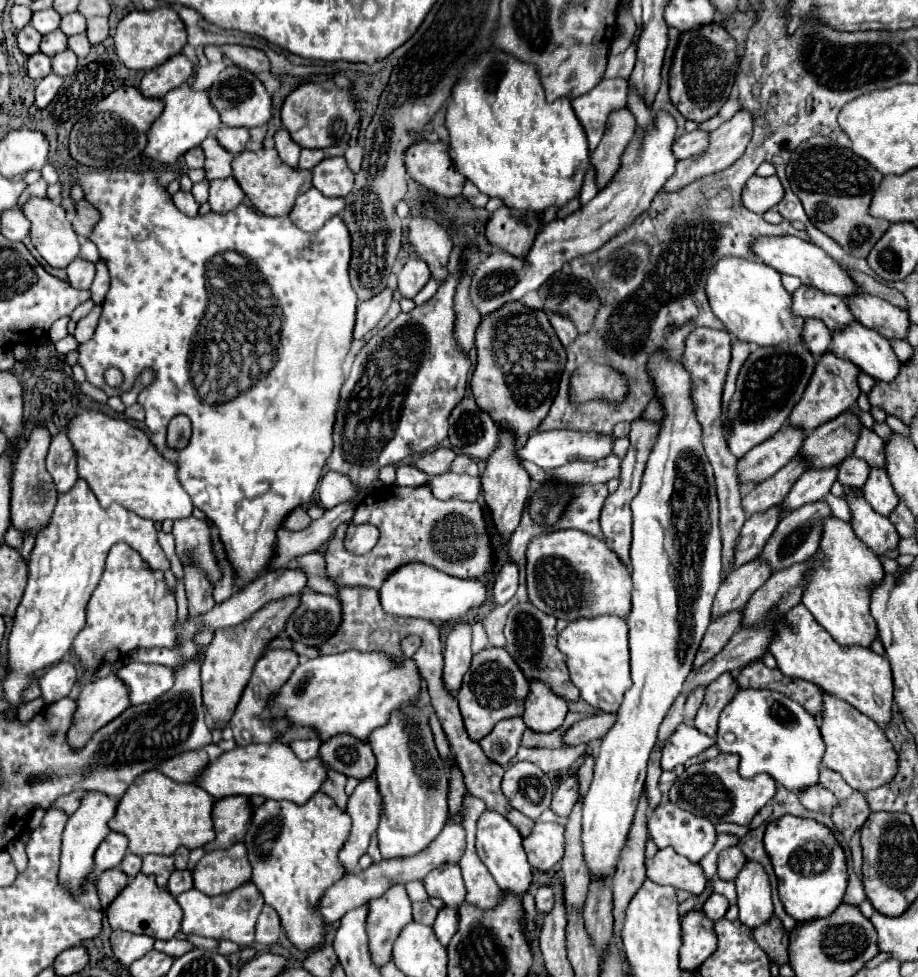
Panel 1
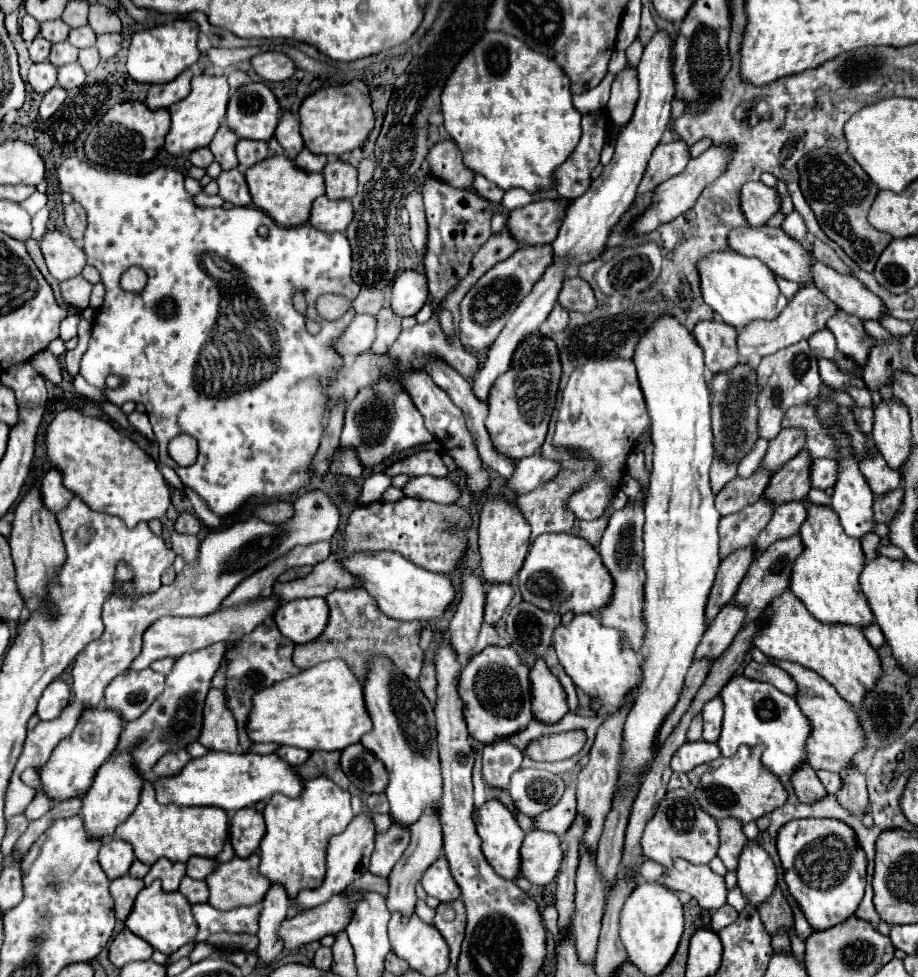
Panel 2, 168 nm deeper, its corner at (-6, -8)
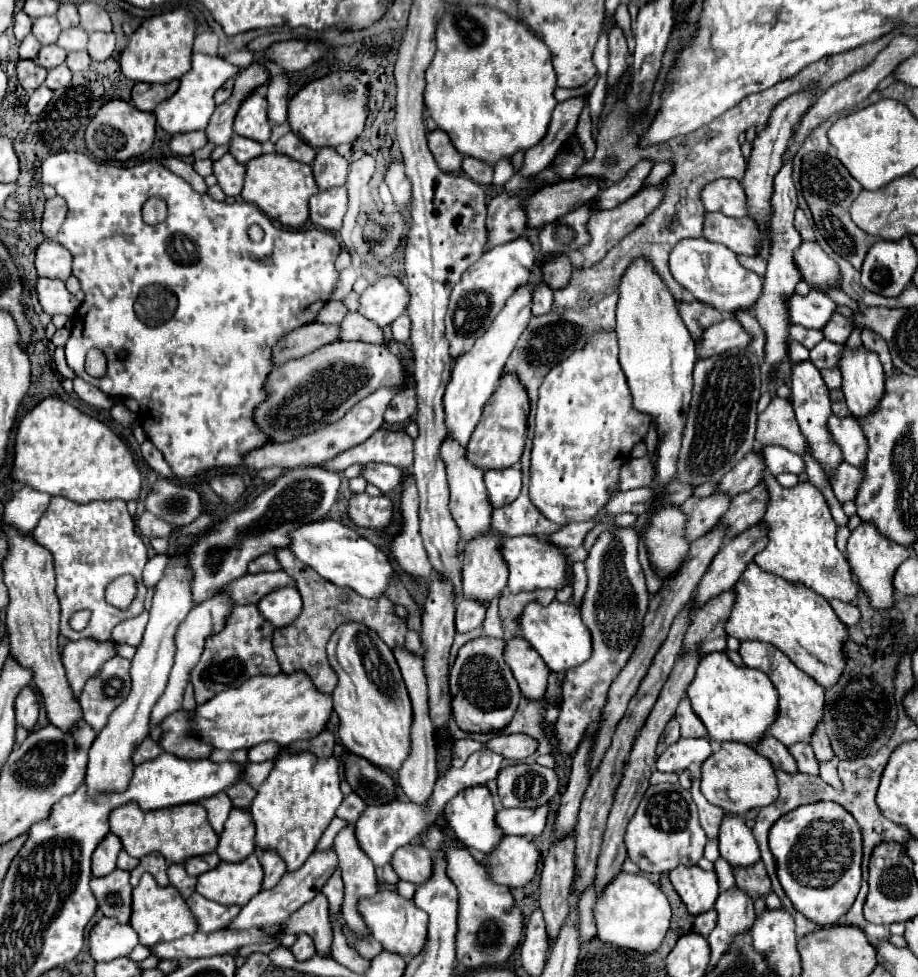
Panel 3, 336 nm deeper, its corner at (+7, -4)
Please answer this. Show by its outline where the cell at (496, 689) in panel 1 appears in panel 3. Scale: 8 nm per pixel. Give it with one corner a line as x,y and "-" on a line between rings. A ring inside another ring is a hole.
481,636
467,642
449,672
449,690
453,716
461,730
465,732
499,732
509,724
517,702
521,698
517,680
511,674
511,668
503,660
505,640

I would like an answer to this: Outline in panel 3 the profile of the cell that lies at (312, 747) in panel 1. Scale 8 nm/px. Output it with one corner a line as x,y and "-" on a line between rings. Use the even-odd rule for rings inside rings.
259,744
247,750
247,758
249,762
265,762
265,760
273,760
279,754
281,746
279,744

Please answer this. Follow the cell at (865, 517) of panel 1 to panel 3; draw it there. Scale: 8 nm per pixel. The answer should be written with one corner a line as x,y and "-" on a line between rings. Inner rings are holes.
803,360
803,362
797,362
793,366
793,372
791,372
791,392
793,392
793,408
795,408
795,416
797,416
797,422
799,422
799,428
805,436
805,440
809,442
811,450
813,450
813,456
823,464
823,470
827,472
833,472
833,464
839,464
841,462
841,452
839,448
833,444
827,428
825,428
825,420
829,418
831,414
831,400
829,400
829,388
825,386
819,370
813,366
811,360

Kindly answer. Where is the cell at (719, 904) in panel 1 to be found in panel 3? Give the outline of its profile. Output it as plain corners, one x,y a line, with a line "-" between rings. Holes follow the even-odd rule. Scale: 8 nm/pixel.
709,910
709,912
703,912
695,918
695,924
693,924
693,932
701,934
701,936
709,936
709,932
715,928
717,924
717,912
715,910

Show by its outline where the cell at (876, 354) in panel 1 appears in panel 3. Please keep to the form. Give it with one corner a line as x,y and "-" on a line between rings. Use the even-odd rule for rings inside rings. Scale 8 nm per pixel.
811,290
807,296
791,294
785,298
785,304
789,324
801,324
805,328
823,328
835,312
835,302
819,290

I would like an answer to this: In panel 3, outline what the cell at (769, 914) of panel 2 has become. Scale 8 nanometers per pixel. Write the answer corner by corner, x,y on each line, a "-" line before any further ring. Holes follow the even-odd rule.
757,860
755,864
743,868
743,866
735,866
733,868
733,876
737,886
741,886
745,892
749,892
749,896
757,898
757,896
767,896
771,892
771,880
765,872
763,860

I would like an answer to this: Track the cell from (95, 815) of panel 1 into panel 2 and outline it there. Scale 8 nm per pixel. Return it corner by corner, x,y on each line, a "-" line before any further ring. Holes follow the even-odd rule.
114,752
96,772
96,778
92,782
92,788
84,794
82,798
82,822
84,822
84,830
88,834
90,840
110,840
114,838
114,830
126,820
130,818
130,814
134,812
138,798
140,798
140,790
142,790
142,782
144,778
136,774
134,766
132,766
132,758
128,756
128,752

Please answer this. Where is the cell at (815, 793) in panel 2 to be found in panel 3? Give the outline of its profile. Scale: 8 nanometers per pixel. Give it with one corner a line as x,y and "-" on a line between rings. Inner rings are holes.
767,734
767,736
761,738
753,748
755,748
759,754
767,756
767,758
773,762
773,766
785,768
787,772
797,772
797,764
795,764
795,760
793,760
793,756
789,754
787,746
781,744
777,738
773,738
773,736

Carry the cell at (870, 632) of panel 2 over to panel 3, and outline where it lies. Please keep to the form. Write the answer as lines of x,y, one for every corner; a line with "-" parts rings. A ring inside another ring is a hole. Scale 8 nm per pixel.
831,600
831,606
835,608
835,614
841,618
841,622
847,626
847,624
857,624
857,618
859,618
859,612
857,612
857,606
851,604
851,602
841,602
841,600

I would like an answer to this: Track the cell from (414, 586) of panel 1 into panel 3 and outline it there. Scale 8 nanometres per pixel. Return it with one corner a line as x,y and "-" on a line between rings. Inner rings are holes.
317,520
303,524
289,532
289,550
309,568
313,568
317,574
321,574
325,580
351,588
359,592
365,598
377,598
385,594
389,586
389,578
393,572
393,566
389,558
367,538
363,538
353,528
337,522
337,520

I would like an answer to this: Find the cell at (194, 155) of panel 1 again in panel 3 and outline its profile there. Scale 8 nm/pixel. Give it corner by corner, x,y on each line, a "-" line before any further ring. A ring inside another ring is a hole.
197,130
197,132
185,132
185,134
177,134
169,140
169,148
173,154
177,156
191,156
195,150
203,148
207,144
207,134
205,130

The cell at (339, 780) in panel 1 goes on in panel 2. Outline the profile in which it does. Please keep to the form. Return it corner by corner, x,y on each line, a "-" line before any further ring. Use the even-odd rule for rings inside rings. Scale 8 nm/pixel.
312,752
310,760
306,760
306,764
298,766
296,770
306,780
312,780
312,778
318,778
318,776
326,776
336,786
340,786
342,790
348,790
350,780
340,770
340,762
338,760
340,760
340,752

